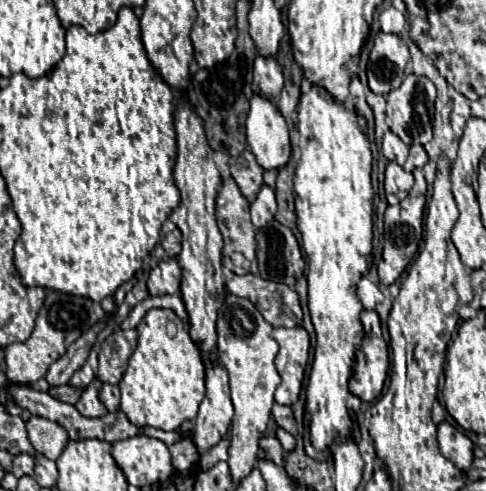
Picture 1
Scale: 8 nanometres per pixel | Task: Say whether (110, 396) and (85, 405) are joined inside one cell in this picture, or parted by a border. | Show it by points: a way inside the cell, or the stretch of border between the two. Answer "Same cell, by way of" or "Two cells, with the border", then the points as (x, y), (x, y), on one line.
Two cells, with the border (102, 384), (102, 387), (99, 391), (99, 399), (102, 401), (102, 404), (106, 406), (109, 413)

